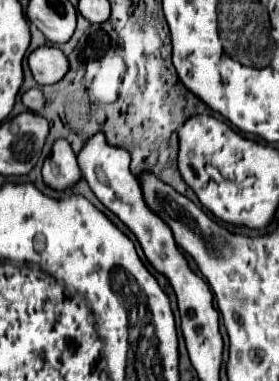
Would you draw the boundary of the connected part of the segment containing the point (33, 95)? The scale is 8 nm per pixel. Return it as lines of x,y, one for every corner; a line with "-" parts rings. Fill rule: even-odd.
30,89
22,95
22,103
30,109
30,111
40,111
44,107
44,95
40,89

